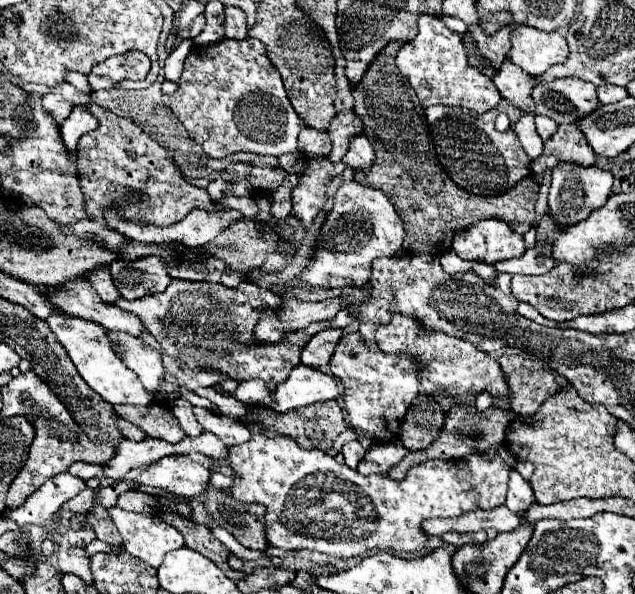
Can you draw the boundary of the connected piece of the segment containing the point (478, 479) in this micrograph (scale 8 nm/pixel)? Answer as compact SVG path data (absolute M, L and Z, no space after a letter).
M252 434L252 438L240 446L230 446L228 450L228 464L230 468L234 470L234 476L232 476L232 498L240 502L246 502L246 504L252 504L252 502L258 502L262 506L266 506L266 536L268 536L268 542L270 546L276 546L276 548L282 548L282 550L316 550L316 552L322 552L322 554L328 554L336 560L350 560L350 558L358 558L358 556L364 556L366 552L376 552L376 550L388 550L388 552L420 552L422 548L426 548L426 542L430 540L430 534L424 532L422 528L422 522L424 520L430 520L430 518L454 518L454 516L462 516L466 512L472 512L472 510L492 510L500 504L504 504L506 500L506 486L508 486L508 476L510 476L510 466L504 462L502 456L494 456L494 458L486 458L486 456L466 456L466 458L458 458L458 460L428 460L428 462L420 462L412 468L408 468L406 472L406 478L404 480L394 480L390 478L388 474L370 474L370 476L362 476L358 474L358 470L352 470L348 468L346 464L338 464L328 452L324 450L302 450L294 438L290 436L274 436L274 438L268 438L264 434Z

